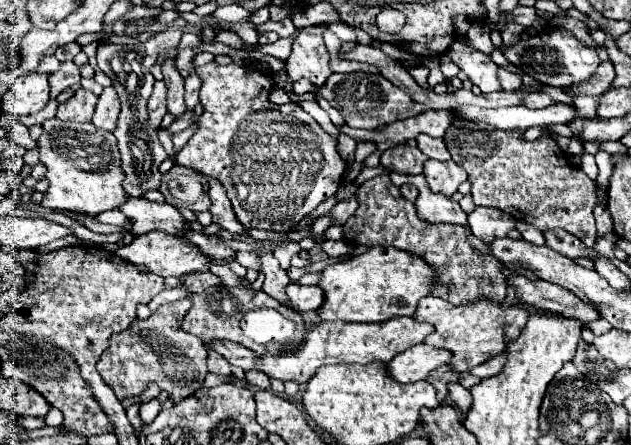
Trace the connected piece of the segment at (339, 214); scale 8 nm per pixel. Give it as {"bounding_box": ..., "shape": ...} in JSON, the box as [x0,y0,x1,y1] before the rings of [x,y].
{"bounding_box":[332,195,358,225],"shape":[[[352,195],[350,199],[344,199],[340,201],[334,209],[332,209],[332,219],[334,219],[334,225],[344,225],[346,219],[350,215],[354,215],[354,211],[358,209],[358,199]]]}

